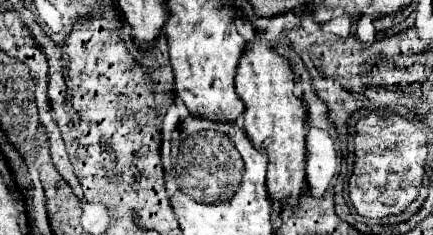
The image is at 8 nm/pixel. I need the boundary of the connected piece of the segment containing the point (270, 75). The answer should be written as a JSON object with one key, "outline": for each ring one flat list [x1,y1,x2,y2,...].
{"outline":[[261,33,255,35,255,41,247,45,245,55,241,57,239,69,237,69,237,95,245,101,245,113,243,113,243,129,251,143,261,149,263,143,265,153,269,157,269,169,267,169,267,189,269,199,279,203,289,203,289,207,297,207,301,193,305,191,305,109,301,105,301,99,293,95,293,71,289,69,289,63,285,57,275,53,267,39,263,39]]}

